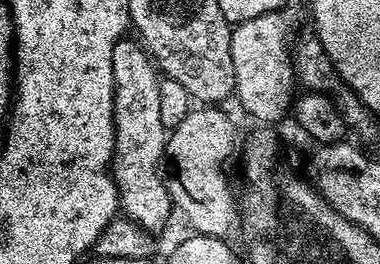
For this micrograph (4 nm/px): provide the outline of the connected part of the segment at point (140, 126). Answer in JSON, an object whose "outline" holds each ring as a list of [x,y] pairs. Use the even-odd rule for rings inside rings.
{"outline":[[[122,39],[111,51],[113,72],[113,182],[117,184],[119,209],[142,229],[157,231],[171,213],[169,193],[162,173],[167,124],[161,114],[159,70],[140,40]]]}

